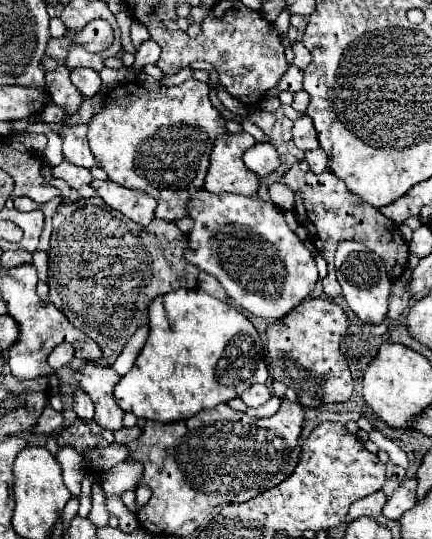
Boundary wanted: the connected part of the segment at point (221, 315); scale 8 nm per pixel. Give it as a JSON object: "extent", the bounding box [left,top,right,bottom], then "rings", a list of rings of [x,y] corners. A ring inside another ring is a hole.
{"extent":[114,289,268,423],"rings":[[[176,289],[154,299],[148,307],[148,327],[148,339],[136,357],[134,367],[114,387],[116,403],[136,417],[162,423],[190,419],[198,411],[228,403],[230,399],[240,397],[250,385],[266,383],[268,379],[264,345],[254,325],[234,305],[220,301],[202,289]]]}

